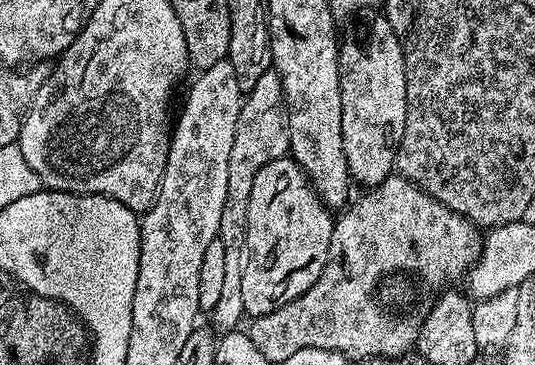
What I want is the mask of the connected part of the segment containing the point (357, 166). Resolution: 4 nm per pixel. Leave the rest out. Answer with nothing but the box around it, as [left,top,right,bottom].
[338,16,406,190]

